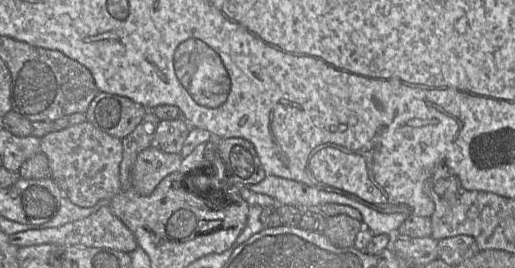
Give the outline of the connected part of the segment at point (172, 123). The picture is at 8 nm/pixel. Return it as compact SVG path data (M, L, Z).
M184 118L160 120L151 147L166 153L179 153L191 130Z

